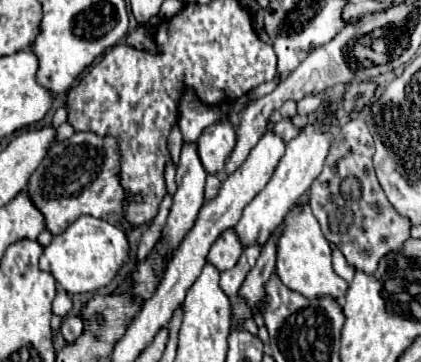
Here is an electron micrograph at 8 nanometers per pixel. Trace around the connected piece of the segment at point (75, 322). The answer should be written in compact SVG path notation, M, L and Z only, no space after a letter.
M67 315L61 323L61 335L67 339L67 343L77 341L77 337L81 337L81 329L85 329L85 321L81 321L77 315Z

